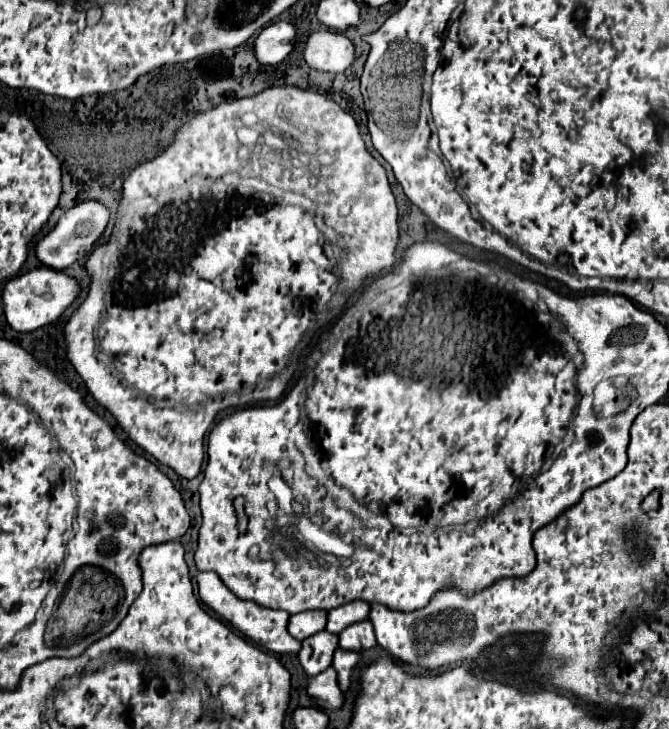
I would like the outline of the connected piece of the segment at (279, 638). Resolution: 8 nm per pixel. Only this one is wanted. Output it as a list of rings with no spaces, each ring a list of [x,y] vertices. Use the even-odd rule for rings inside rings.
[[[212,571],[206,573],[198,573],[198,593],[200,599],[220,617],[224,617],[226,621],[230,621],[242,635],[250,637],[252,641],[264,645],[264,649],[272,651],[272,653],[298,653],[300,651],[300,641],[292,639],[292,635],[286,629],[288,623],[288,613],[286,611],[268,611],[268,607],[260,607],[258,603],[252,601],[244,601],[236,595],[232,595],[232,591],[228,591],[228,587],[224,587],[224,583],[220,583],[218,575]]]

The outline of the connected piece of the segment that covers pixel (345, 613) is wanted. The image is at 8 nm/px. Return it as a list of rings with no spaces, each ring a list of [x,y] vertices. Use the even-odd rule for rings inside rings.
[[[352,601],[352,603],[346,603],[344,607],[336,607],[336,611],[328,611],[326,629],[330,633],[338,633],[356,621],[364,621],[368,617],[368,611],[370,611],[370,605],[364,601]]]

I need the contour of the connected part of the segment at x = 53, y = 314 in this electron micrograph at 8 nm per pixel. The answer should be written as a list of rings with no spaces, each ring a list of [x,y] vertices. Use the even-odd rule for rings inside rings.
[[[40,267],[34,271],[28,271],[24,275],[12,277],[2,291],[2,303],[4,303],[4,315],[10,323],[12,329],[16,331],[34,331],[42,325],[48,325],[52,321],[56,321],[64,309],[76,299],[80,287],[78,281],[68,277],[66,273],[48,269],[48,267]]]

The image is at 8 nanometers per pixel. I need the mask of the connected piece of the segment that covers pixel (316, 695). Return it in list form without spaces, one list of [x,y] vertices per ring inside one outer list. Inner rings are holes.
[[[328,667],[320,675],[308,677],[308,695],[320,709],[336,709],[342,705],[344,695],[336,681],[336,671]]]

